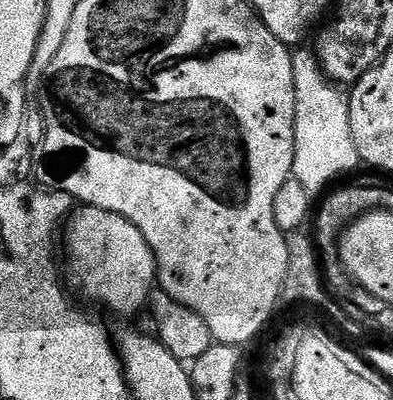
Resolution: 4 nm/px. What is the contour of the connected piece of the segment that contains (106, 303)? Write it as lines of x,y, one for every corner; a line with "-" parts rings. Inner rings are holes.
86,205
80,206
78,209
80,211
68,221
67,225
65,223
65,231
67,227
67,267
65,263
65,275
69,283
69,278
71,278
72,285
75,286
89,302
100,303
105,310
112,311
115,315
135,315
142,307
144,310
144,308
148,306
152,290
157,283
157,268
155,266
155,258
149,249
149,245
145,241
145,237
141,237
141,229
137,229
137,225
125,221
125,217
121,217
117,213
109,213
105,209
97,209
96,207
89,207

